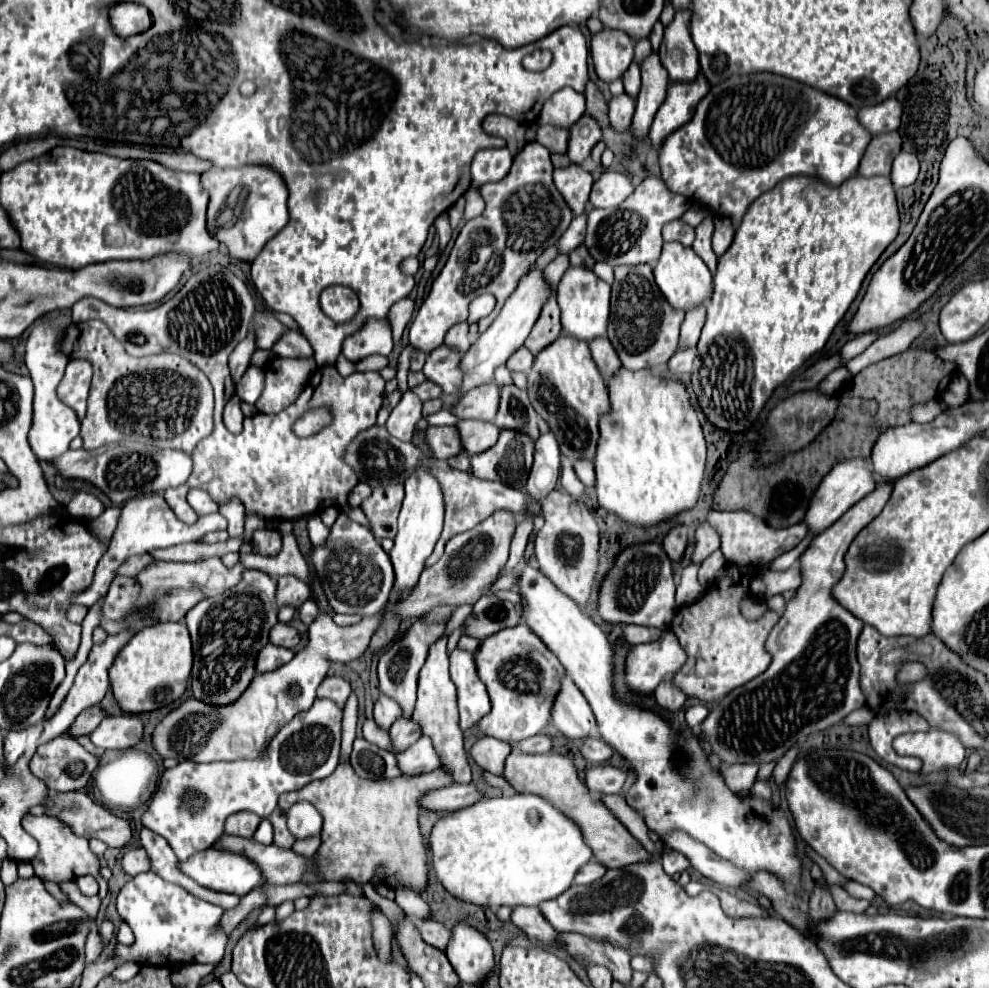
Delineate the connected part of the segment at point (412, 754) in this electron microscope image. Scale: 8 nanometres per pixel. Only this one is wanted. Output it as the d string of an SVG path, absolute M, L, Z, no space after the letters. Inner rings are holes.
M423 735L419 741L415 741L407 751L397 755L399 769L403 769L403 775L419 775L419 773L429 773L437 769L441 763L439 753L435 751L431 739Z

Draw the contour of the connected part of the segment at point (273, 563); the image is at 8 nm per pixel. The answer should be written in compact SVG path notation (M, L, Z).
M291 533L283 535L283 549L279 551L279 555L275 557L263 557L263 555L241 555L243 565L247 565L247 569L257 569L263 571L271 577L281 577L281 575L301 575L303 581L309 583L309 569L307 569L307 561L301 557L297 541Z

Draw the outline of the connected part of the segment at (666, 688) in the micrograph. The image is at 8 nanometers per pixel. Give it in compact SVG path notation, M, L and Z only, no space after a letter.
M667 677L663 679L657 689L655 689L655 697L657 697L657 703L669 711L679 711L679 707L687 701L687 695L677 687L673 685L673 677Z

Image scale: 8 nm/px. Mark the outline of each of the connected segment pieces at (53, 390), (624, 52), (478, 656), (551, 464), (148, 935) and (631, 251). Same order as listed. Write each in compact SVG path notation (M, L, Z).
M45 321L31 329L31 335L25 345L25 365L35 385L33 427L29 433L29 445L33 453L45 461L61 457L69 449L69 443L79 435L77 413L57 397L57 387L65 375L65 365L69 363L69 357L65 357L65 353L59 353L63 337L65 337L65 327L55 327L49 321Z
M603 29L591 39L591 59L601 81L613 83L621 79L633 61L633 45L627 35Z
M519 623L511 629L503 629L487 637L481 641L481 647L475 653L475 661L477 661L477 673L481 681L485 683L491 697L489 715L477 723L479 733L501 739L501 741L509 741L509 743L517 743L517 741L523 741L541 733L551 721L551 707L561 691L561 679L565 677L565 669L561 661L551 653L551 649L547 649L547 645L535 635L535 631Z
M547 431L535 441L535 463L531 467L531 473L525 485L527 493L533 499L541 499L547 493L551 493L557 485L559 469L561 469L559 445L553 431Z
M139 873L117 895L117 911L131 927L135 943L117 947L115 955L139 965L167 965L177 969L191 963L219 963L225 953L227 933L221 929L223 909L193 897L183 887L171 885L155 873Z
M647 177L641 181L635 191L613 209L591 209L587 213L587 235L583 245L587 247L589 255L595 261L609 263L611 267L617 265L651 265L655 267L663 249L661 229L665 223L679 219L685 209L689 207L689 201L681 195L671 193L661 179Z

